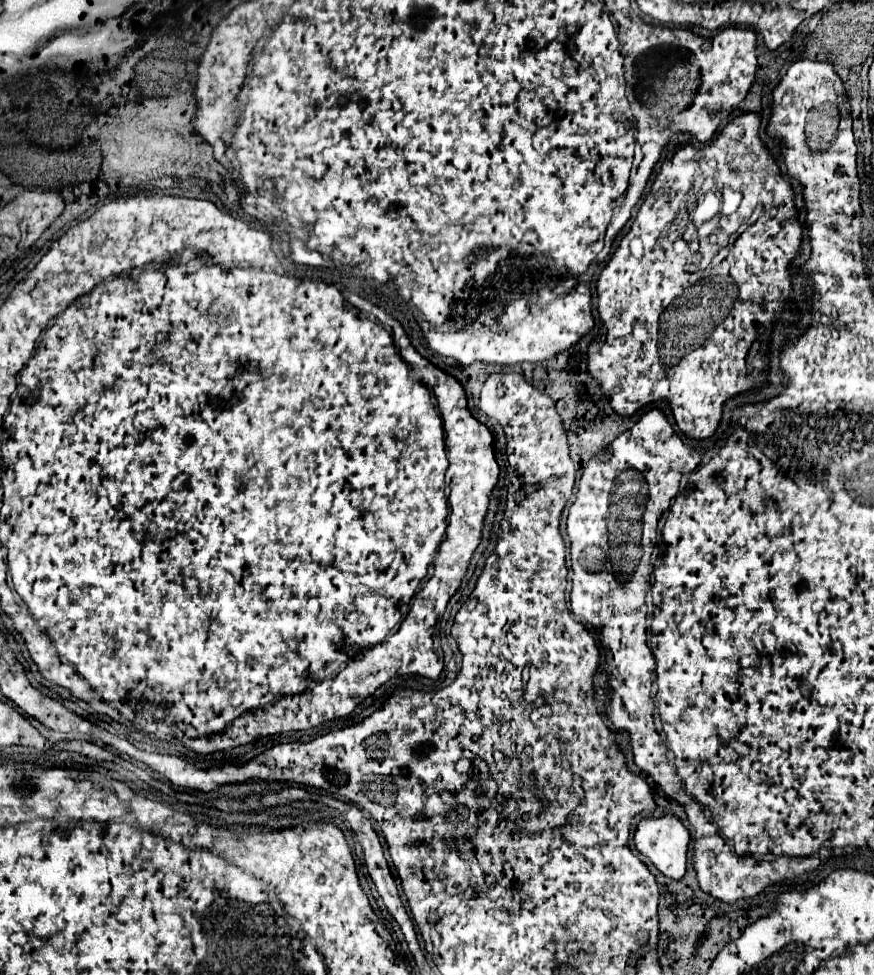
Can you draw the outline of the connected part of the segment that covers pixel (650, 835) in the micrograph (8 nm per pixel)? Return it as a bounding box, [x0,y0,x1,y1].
[634,813,690,879]

